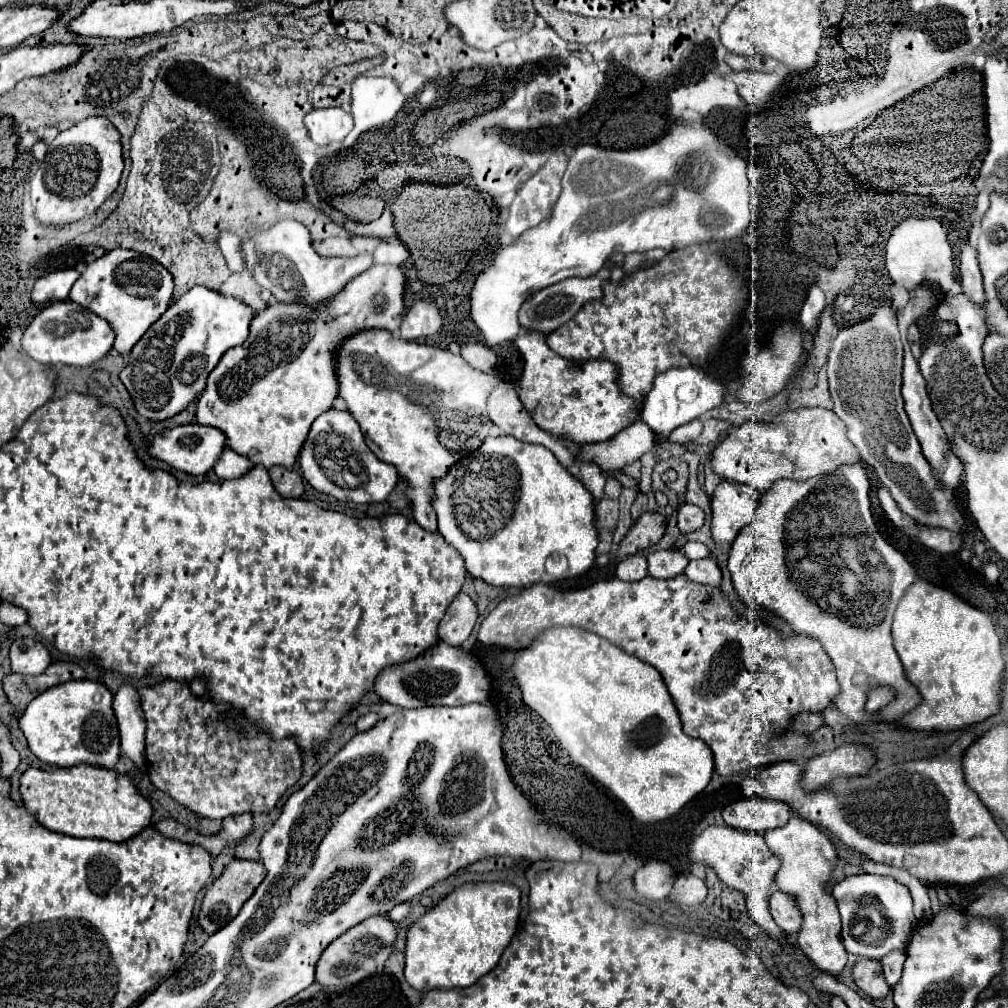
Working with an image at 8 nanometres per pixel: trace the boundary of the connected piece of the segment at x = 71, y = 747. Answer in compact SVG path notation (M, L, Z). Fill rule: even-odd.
M80 679L68 681L64 685L50 687L44 695L38 695L20 717L20 729L28 739L30 751L44 763L52 763L58 767L72 767L72 765L98 765L98 767L114 767L120 759L120 733L116 715L112 709L112 693L108 691L102 679Z

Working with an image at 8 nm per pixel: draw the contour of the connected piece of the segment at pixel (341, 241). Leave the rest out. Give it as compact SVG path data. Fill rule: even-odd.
M330 237L322 243L314 243L314 249L322 257L356 257L358 251L352 247L348 237Z

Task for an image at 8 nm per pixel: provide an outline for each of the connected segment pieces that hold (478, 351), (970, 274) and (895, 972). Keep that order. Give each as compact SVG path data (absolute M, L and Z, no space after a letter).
M472 343L462 347L462 357L466 359L466 363L470 363L474 369L480 369L484 373L490 373L496 365L496 353L484 345Z
M966 239L960 245L960 255L958 255L958 271L960 271L960 283L964 295L968 295L974 303L982 305L984 303L984 287L982 287L982 273L976 261L976 249L972 243Z
M894 951L894 953L888 953L888 955L882 959L884 977L886 977L886 983L888 983L890 987L894 987L894 985L900 981L904 961L906 961L906 953L904 953L904 951Z

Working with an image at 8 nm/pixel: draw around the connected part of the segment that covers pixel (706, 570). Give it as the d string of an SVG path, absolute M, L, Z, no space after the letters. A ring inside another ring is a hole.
M706 557L700 561L690 561L690 565L686 567L686 577L692 583L698 585L708 585L708 587L720 587L722 581L722 571L716 565L716 559Z

